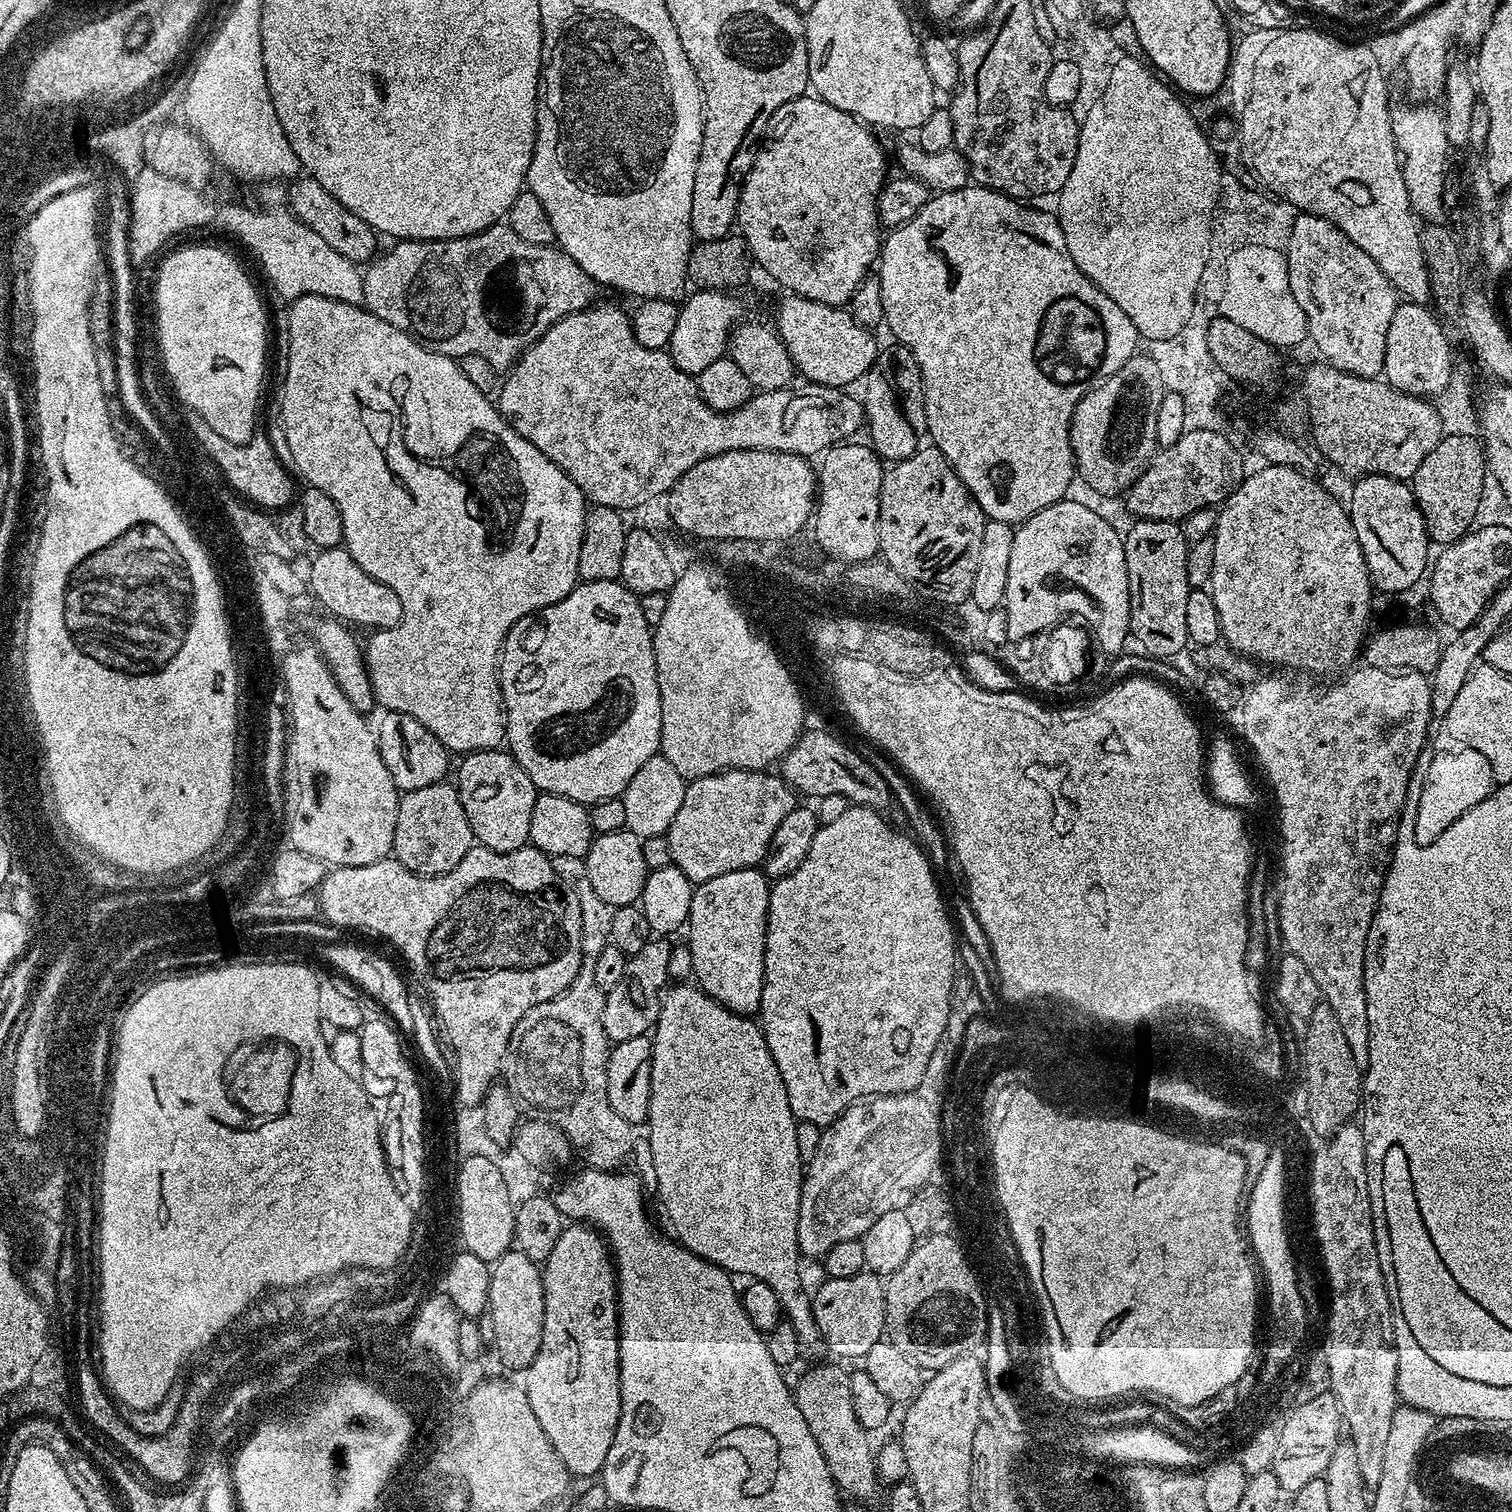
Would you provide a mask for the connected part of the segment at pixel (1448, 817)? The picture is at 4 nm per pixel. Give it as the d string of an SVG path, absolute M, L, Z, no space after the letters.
M1464 752L1462 756L1433 756L1419 796L1418 818L1415 819L1414 829L1417 842L1434 842L1434 838L1439 838L1450 825L1458 822L1458 818L1462 818L1462 814L1472 808L1472 802L1487 797L1488 782L1488 766L1476 752Z

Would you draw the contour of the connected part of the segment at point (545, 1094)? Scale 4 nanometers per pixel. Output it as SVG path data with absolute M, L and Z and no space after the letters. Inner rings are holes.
M553 856L551 861L558 878L562 878L562 882L567 884L578 898L582 918L580 935L582 962L572 987L565 990L561 996L555 996L550 1002L534 1006L526 1010L526 1014L522 1014L506 1046L502 1082L527 1111L528 1108L532 1111L529 1113L535 1114L541 1120L548 1120L565 1133L573 1146L575 1155L581 1156L587 1167L616 1170L623 1165L620 1163L624 1159L625 1162L633 1155L634 1128L626 1122L626 1118L622 1118L622 1114L614 1110L614 1106L610 1106L610 1098L606 1090L606 1066L610 1041L602 1026L602 1010L606 994L601 988L597 988L594 982L594 962L598 962L598 954L602 954L602 950L606 950L606 946L610 943L610 918L613 908L606 902L602 902L598 894L594 894L594 886L590 886L590 878L586 874L586 866L581 857Z

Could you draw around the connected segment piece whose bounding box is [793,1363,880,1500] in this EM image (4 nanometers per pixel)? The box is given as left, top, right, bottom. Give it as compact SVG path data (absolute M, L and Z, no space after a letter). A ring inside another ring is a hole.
M836 1364L811 1365L800 1378L793 1396L840 1490L847 1497L850 1495L858 1500L870 1500L880 1485L876 1450L868 1438L869 1431L862 1426L854 1412L849 1386L851 1375L842 1368L843 1365Z

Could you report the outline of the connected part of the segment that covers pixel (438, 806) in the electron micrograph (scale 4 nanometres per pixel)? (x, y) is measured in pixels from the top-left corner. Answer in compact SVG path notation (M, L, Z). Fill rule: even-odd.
M448 782L403 793L393 834L395 860L419 876L441 876L454 870L454 866L458 866L458 862L462 862L462 858L466 858L468 851L474 847L474 837L466 810L462 810L460 793Z

